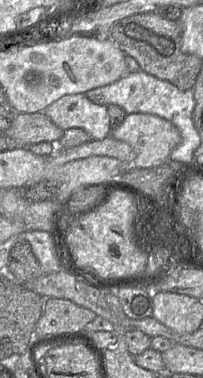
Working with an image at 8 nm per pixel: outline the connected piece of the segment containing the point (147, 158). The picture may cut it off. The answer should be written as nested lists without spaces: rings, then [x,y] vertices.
[[[143,113],[127,114],[116,129],[111,129],[109,136],[128,143],[135,152],[132,165],[125,165],[125,169],[152,168],[163,164],[182,140],[180,131],[173,123]]]

